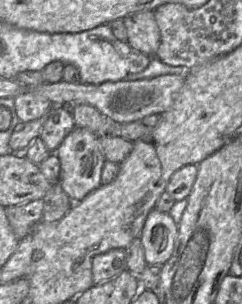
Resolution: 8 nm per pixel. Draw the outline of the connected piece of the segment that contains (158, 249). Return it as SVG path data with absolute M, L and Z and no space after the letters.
M153 208L140 234L144 257L148 265L162 266L172 255L178 223L170 214Z

